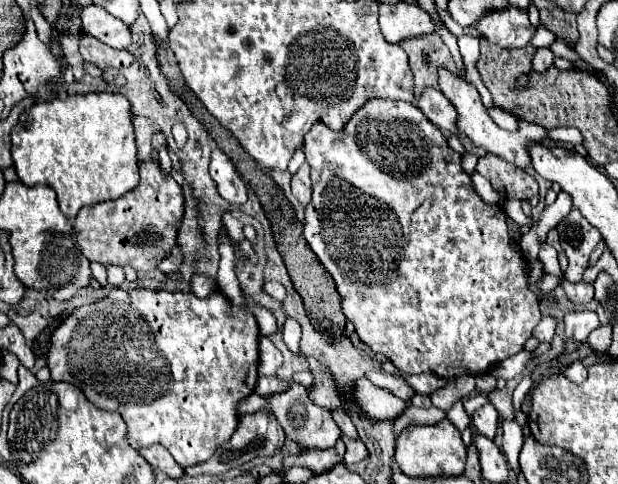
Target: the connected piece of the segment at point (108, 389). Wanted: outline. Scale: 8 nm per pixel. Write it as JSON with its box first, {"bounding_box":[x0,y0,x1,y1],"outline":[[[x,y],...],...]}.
{"bounding_box":[47,289,259,467],"outline":[[[149,289],[113,291],[115,301],[107,297],[83,305],[53,331],[47,357],[51,379],[79,387],[99,409],[117,411],[127,423],[127,443],[133,449],[159,443],[181,467],[205,463],[221,443],[231,439],[237,429],[237,403],[251,395],[257,383],[259,327],[253,313],[231,305],[219,293],[199,299],[191,293]]]}

